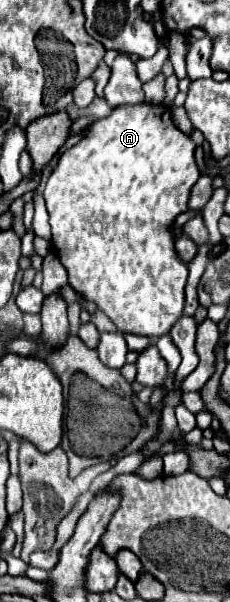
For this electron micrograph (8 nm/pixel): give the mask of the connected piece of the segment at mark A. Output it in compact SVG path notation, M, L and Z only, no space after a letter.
M148 102L116 106L116 108L112 108L112 112L106 118L96 120L90 126L86 126L82 134L84 134L84 138L60 156L60 160L58 160L58 164L56 164L54 172L50 174L48 184L44 188L44 200L46 200L46 208L48 208L48 214L50 214L50 226L52 226L52 246L58 254L60 262L68 270L68 284L80 296L84 296L88 302L94 302L118 326L118 330L124 332L124 334L130 332L130 334L148 336L148 338L160 338L164 334L170 334L172 326L184 314L182 312L184 310L184 286L186 286L186 278L188 278L186 264L176 256L170 226L172 226L174 218L180 212L188 210L186 202L188 202L190 188L194 186L194 182L200 176L198 164L194 160L196 144L182 130L176 128L176 124L172 122L172 114L170 114L168 106L154 106L154 104L148 104Z

